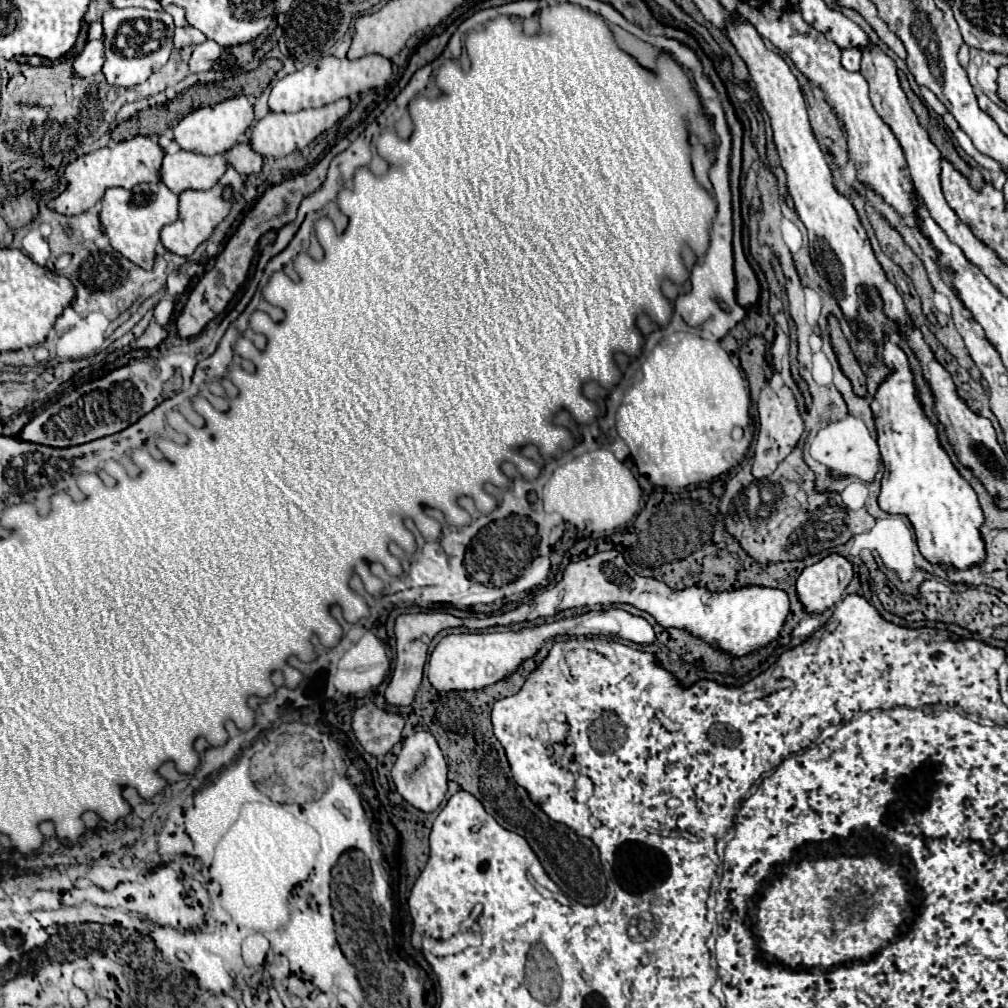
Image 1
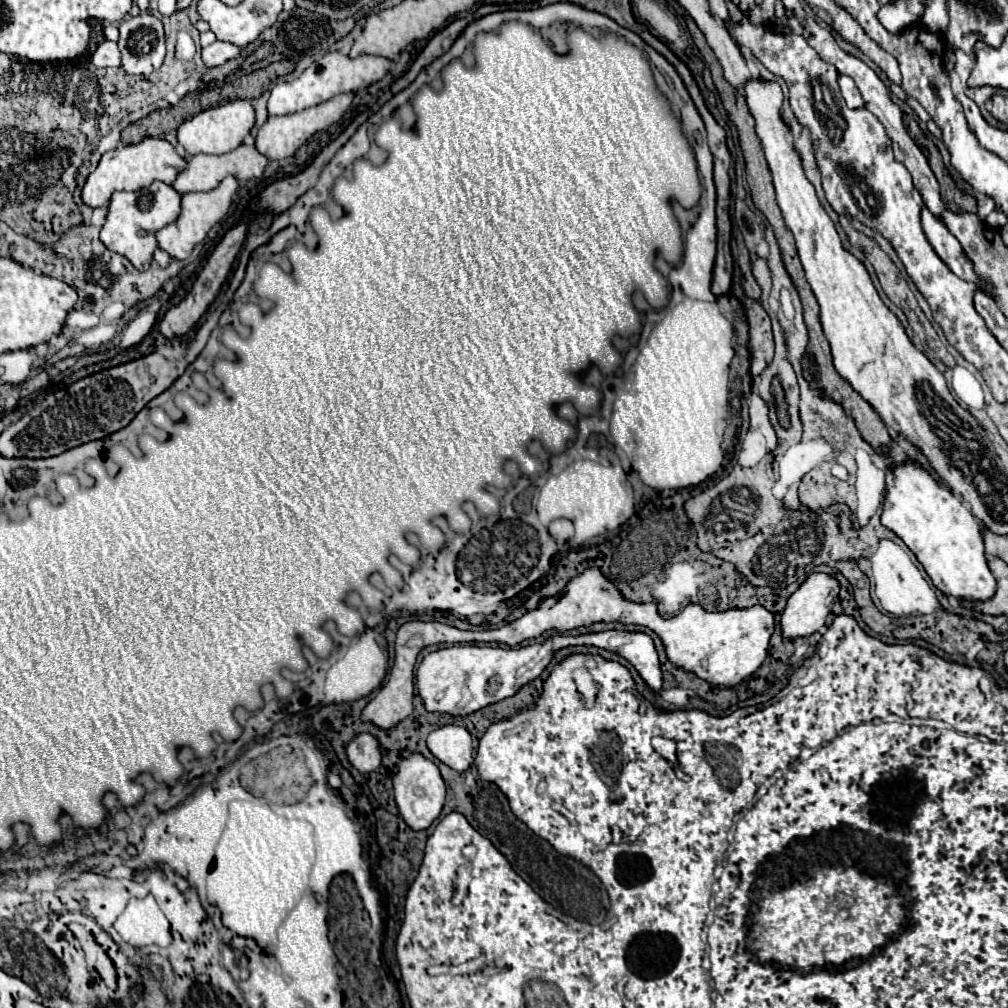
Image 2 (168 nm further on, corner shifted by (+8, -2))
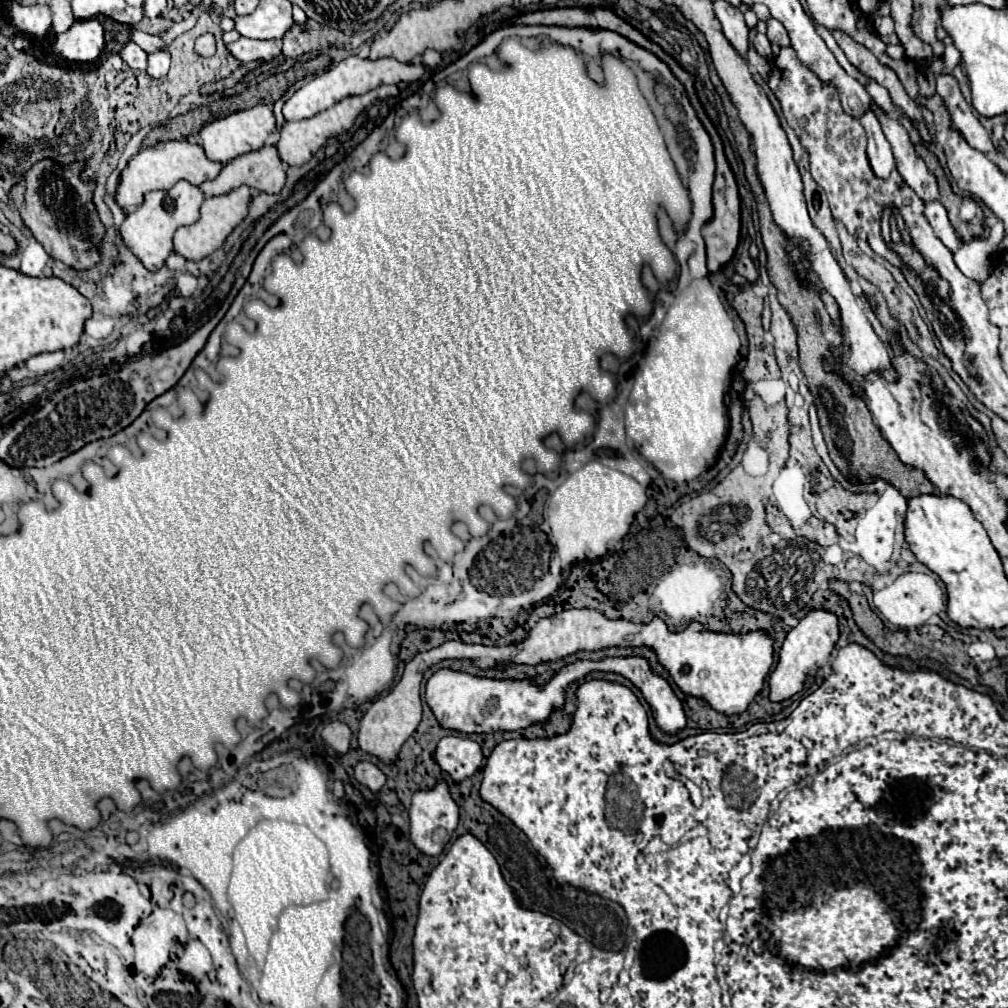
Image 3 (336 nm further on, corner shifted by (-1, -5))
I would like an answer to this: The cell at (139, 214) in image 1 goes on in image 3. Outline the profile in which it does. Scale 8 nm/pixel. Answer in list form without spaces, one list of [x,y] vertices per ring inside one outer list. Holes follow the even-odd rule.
[[[178,181],[168,191],[148,193],[144,203],[136,211],[128,213],[128,217],[124,219],[124,223],[120,227],[122,239],[126,241],[126,245],[132,249],[132,253],[142,261],[142,265],[148,271],[158,271],[166,263],[168,255],[172,253],[174,231],[182,225],[196,223],[200,217],[202,203],[204,203],[204,193],[200,191],[200,187],[196,187],[188,181]]]

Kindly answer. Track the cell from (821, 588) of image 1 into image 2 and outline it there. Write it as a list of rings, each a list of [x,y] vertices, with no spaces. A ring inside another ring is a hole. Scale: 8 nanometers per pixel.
[[[813,572],[787,600],[781,616],[785,638],[809,636],[825,628],[825,620],[839,596],[839,582],[825,572]]]

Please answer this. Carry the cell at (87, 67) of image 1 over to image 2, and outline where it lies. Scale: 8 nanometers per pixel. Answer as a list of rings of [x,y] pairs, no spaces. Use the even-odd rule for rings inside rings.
[[[103,40],[97,50],[89,56],[89,62],[93,66],[119,66],[121,64],[121,56],[117,54],[117,44],[115,42],[109,42],[109,40]]]

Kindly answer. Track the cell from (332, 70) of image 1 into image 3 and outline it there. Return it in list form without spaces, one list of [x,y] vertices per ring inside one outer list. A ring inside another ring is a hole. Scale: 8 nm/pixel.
[[[348,57],[344,61],[340,61],[338,65],[330,67],[328,71],[316,75],[310,83],[306,83],[304,87],[300,87],[284,105],[282,113],[286,117],[286,121],[298,121],[298,119],[308,119],[318,115],[320,111],[326,111],[328,107],[332,107],[334,103],[342,101],[344,97],[350,95],[364,95],[384,83],[412,83],[418,81],[424,73],[424,65],[414,65],[414,63],[400,63],[396,59],[360,59],[360,57]]]

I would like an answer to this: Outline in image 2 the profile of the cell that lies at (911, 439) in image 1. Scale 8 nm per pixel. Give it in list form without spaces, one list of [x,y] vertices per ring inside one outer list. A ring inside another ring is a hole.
[[[915,460],[891,464],[885,482],[881,524],[893,530],[909,546],[931,582],[941,592],[953,594],[955,598],[991,598],[995,594],[995,578],[985,560],[981,522],[975,520],[969,506]]]

